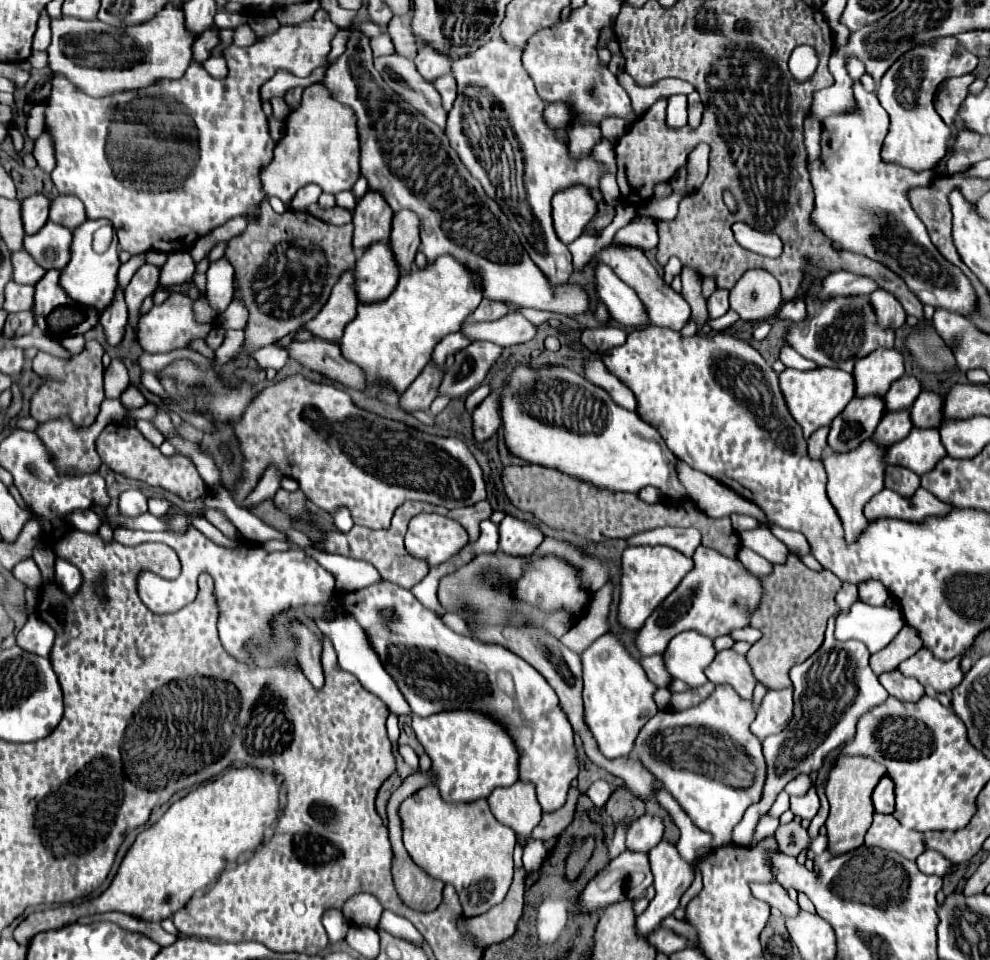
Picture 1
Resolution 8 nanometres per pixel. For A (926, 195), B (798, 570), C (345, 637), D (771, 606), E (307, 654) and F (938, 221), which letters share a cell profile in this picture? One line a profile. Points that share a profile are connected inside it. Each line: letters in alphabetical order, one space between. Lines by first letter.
A F
B D
C
E

